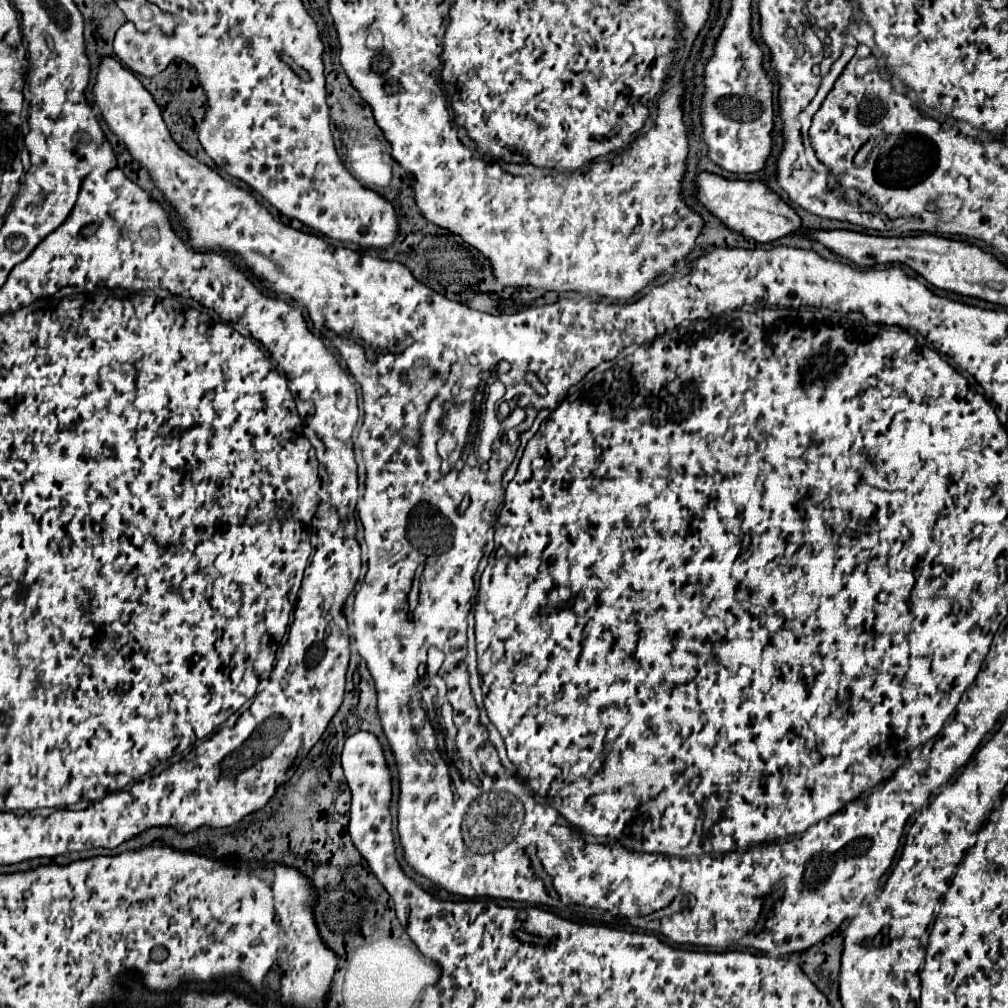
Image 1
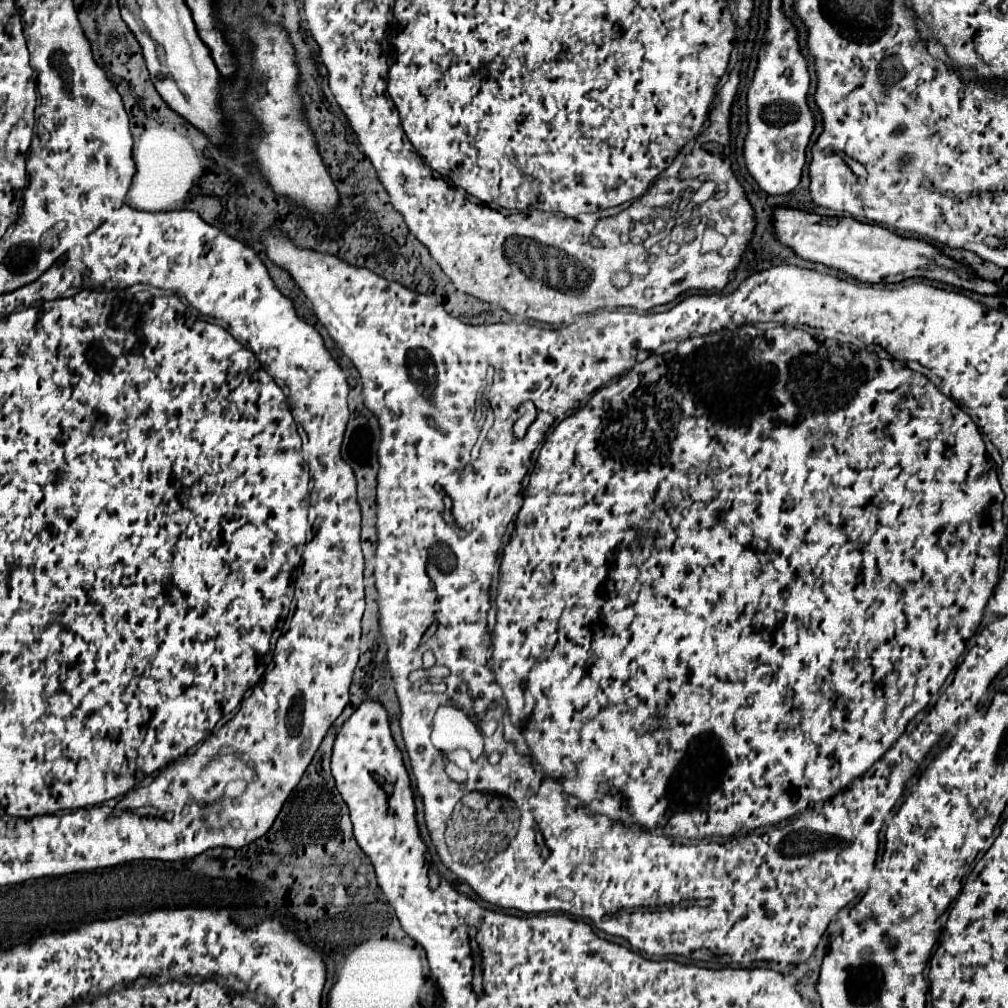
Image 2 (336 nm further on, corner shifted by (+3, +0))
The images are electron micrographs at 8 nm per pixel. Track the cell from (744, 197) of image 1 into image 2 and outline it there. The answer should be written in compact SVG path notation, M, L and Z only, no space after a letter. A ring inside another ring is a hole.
M778 208L774 212L774 218L778 240L790 246L800 258L842 270L862 282L902 282L906 278L930 278L978 294L1006 294L1002 286L976 276L970 266L948 258L930 242L900 238L882 226L856 222L852 218L818 216L790 208Z

